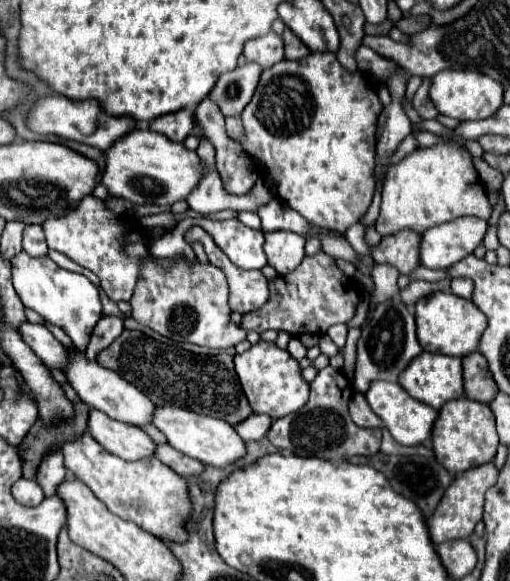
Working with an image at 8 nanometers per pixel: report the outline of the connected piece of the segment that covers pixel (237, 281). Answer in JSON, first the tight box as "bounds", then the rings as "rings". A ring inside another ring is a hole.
{"bounds":[185,225,269,313],"rings":[[[193,225],[185,233],[187,241],[201,241],[211,265],[219,267],[229,283],[229,307],[237,313],[249,313],[261,309],[269,301],[269,281],[261,271],[245,271],[229,261],[229,257],[217,247],[217,243],[205,233],[203,227]]]}

